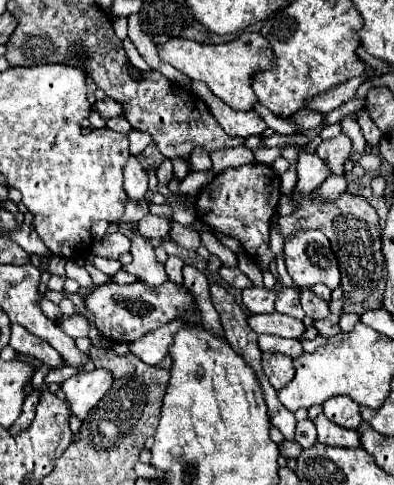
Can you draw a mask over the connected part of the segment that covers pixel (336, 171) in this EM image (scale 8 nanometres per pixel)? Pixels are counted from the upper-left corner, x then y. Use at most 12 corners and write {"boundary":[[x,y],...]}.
{"boundary":[[343,133],[317,147],[331,175],[343,177],[351,139]]}

